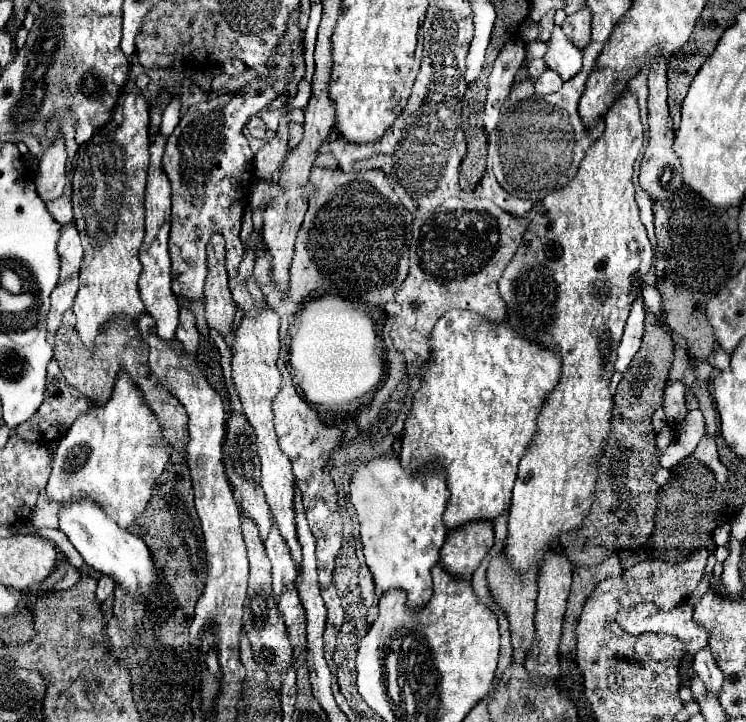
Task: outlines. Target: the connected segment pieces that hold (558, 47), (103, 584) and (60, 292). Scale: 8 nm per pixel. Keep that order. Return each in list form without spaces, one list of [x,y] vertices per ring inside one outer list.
[[[555,27],[551,31],[551,39],[549,39],[549,51],[545,55],[545,63],[551,71],[559,73],[559,77],[563,81],[573,79],[579,71],[581,71],[581,51],[575,49],[575,45],[571,45],[571,41],[567,41],[567,37],[563,37],[561,27]]]
[[[101,577],[95,597],[97,597],[99,603],[103,603],[107,597],[113,595],[113,591],[115,591],[115,581],[111,581],[111,577]]]
[[[71,277],[65,283],[59,283],[55,287],[55,291],[51,293],[51,309],[49,309],[49,317],[47,317],[49,335],[55,335],[55,331],[59,329],[61,317],[69,307],[73,307],[75,295],[77,295],[77,277]]]

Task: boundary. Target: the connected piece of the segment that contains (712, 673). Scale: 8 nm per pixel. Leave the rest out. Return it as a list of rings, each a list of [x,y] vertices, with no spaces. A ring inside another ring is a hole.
[[[703,649],[703,653],[697,653],[693,657],[693,671],[695,675],[705,683],[707,693],[717,695],[721,691],[723,685],[723,673],[719,673],[719,667],[715,665],[713,657],[711,657],[711,649]]]

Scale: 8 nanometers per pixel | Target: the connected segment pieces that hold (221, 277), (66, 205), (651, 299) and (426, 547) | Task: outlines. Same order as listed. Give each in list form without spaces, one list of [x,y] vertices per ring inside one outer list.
[[[213,235],[207,245],[207,285],[205,285],[205,309],[207,323],[223,337],[235,327],[237,305],[231,297],[229,275],[225,271],[225,241],[223,235]]]
[[[67,195],[55,199],[55,201],[49,201],[47,203],[47,209],[53,217],[57,217],[59,223],[73,223],[73,209],[71,209],[71,199]]]
[[[655,286],[642,288],[644,307],[655,316],[660,316],[662,311],[661,296]]]
[[[393,453],[377,457],[355,471],[351,481],[351,503],[357,513],[363,555],[375,581],[375,593],[401,589],[407,593],[409,609],[419,611],[427,605],[427,601],[433,595],[431,567],[439,563],[439,551],[447,535],[443,525],[443,511],[447,507],[447,501],[449,501],[447,485],[443,485],[443,477],[439,477],[439,473],[431,473],[431,477],[411,477],[399,465],[399,459]]]

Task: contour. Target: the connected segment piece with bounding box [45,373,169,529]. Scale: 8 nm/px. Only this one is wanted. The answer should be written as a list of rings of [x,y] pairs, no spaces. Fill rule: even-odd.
[[[121,373],[109,403],[103,407],[93,405],[89,413],[79,417],[59,441],[45,493],[49,501],[61,505],[79,499],[93,499],[109,519],[121,529],[127,529],[145,509],[155,479],[169,463],[169,445],[163,443],[167,441],[163,439],[157,417],[145,407],[143,395],[135,389],[133,381]]]

